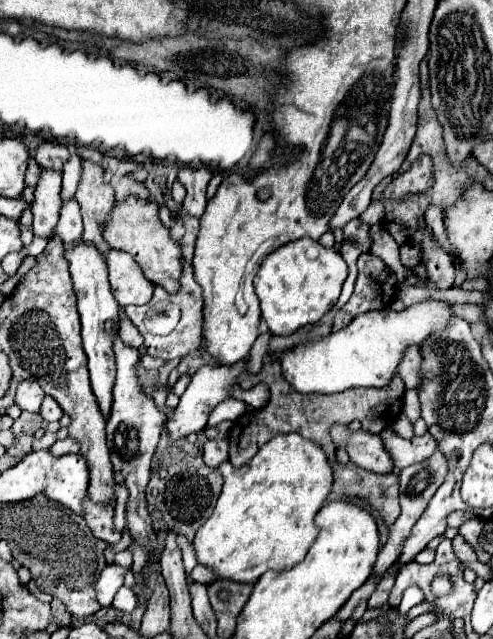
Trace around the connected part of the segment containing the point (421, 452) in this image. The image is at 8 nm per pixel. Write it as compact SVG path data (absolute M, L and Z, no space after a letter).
M386 428L380 432L380 436L386 444L386 450L394 458L394 466L398 470L430 458L436 450L436 442L428 432L424 436L414 436L410 440L404 440L398 434L394 434L390 428Z

